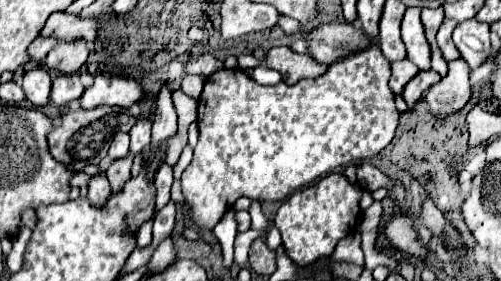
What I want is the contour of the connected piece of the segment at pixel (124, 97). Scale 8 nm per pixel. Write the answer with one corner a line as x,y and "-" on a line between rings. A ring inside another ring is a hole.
102,73
94,79
94,85
84,91
80,97
82,109
92,109
98,105
118,105
132,107
144,99
142,85
126,73

